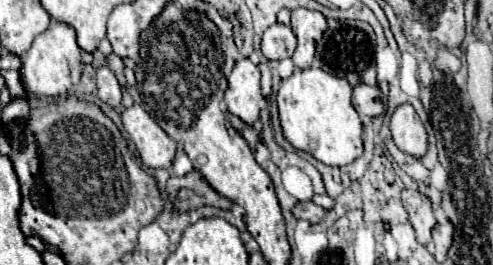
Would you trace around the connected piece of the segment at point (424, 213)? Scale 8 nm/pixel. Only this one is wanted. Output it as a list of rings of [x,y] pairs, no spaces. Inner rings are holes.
[[[404,190],[402,192],[402,204],[410,216],[410,224],[414,226],[416,240],[426,246],[432,240],[430,230],[436,224],[434,216],[432,216],[430,202],[426,198],[422,198],[422,194],[418,190]]]

